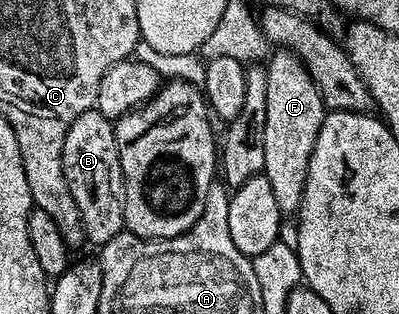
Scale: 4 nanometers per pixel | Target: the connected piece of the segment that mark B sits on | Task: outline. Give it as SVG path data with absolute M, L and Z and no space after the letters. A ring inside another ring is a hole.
M95 108L82 112L82 116L70 124L70 132L66 132L66 144L62 144L62 168L70 196L74 196L78 212L82 212L87 241L93 242L96 248L103 248L125 229L124 177L113 119L102 116Z

